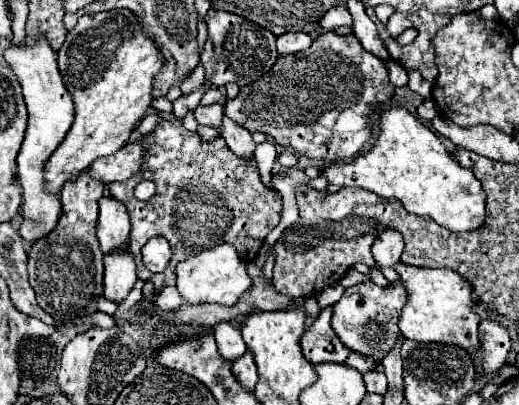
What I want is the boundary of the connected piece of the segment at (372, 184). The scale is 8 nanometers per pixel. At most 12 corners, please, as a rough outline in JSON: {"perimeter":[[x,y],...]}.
{"perimeter":[[404,108],[322,174],[452,232],[486,222],[480,180]]}

